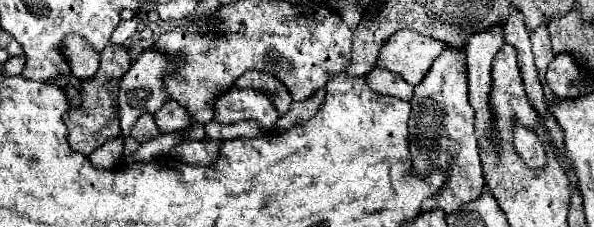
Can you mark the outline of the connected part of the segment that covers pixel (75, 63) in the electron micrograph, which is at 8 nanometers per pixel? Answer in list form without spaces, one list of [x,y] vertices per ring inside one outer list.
[[[83,36],[65,38],[65,46],[61,46],[61,52],[67,58],[73,76],[81,80],[95,76],[99,68],[99,54],[93,50],[93,46],[89,46],[89,42],[85,42]]]

